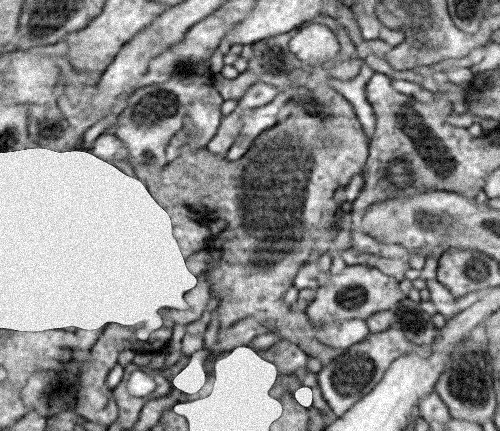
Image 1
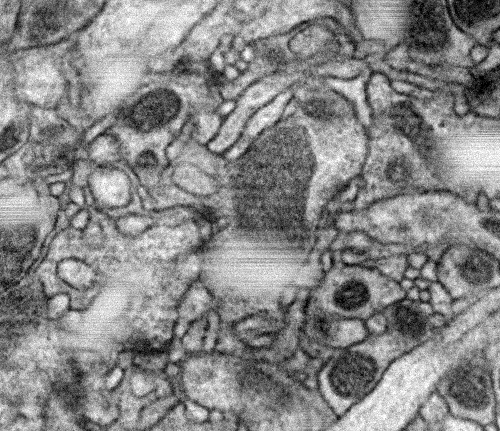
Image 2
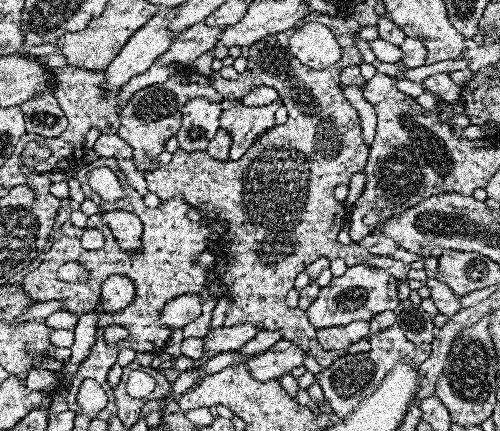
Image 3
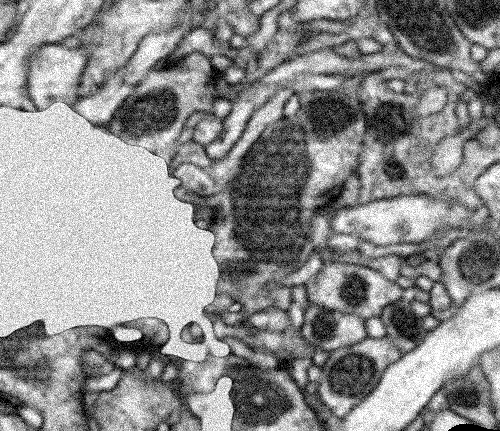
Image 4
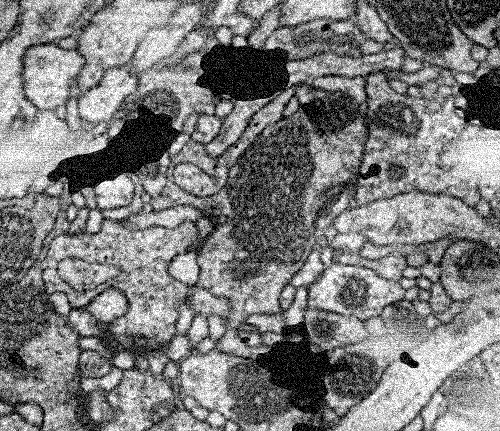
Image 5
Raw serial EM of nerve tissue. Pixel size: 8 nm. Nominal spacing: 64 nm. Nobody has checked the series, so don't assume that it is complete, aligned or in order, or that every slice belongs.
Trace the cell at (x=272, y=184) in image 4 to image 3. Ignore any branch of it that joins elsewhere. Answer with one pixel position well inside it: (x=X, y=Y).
(x=279, y=201)

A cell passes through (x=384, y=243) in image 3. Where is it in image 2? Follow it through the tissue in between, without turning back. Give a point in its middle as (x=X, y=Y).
(x=357, y=241)

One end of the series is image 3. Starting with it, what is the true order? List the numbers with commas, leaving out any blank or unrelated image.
3, 1, 2, 5, 4

